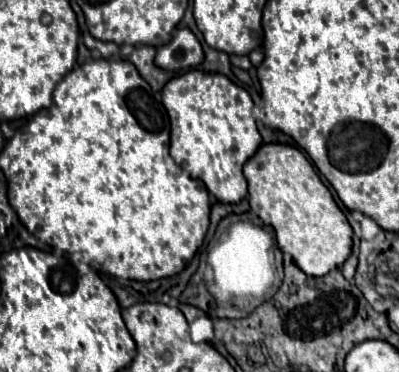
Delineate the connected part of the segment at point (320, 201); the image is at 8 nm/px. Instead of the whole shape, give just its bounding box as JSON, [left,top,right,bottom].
[244,145,352,277]

